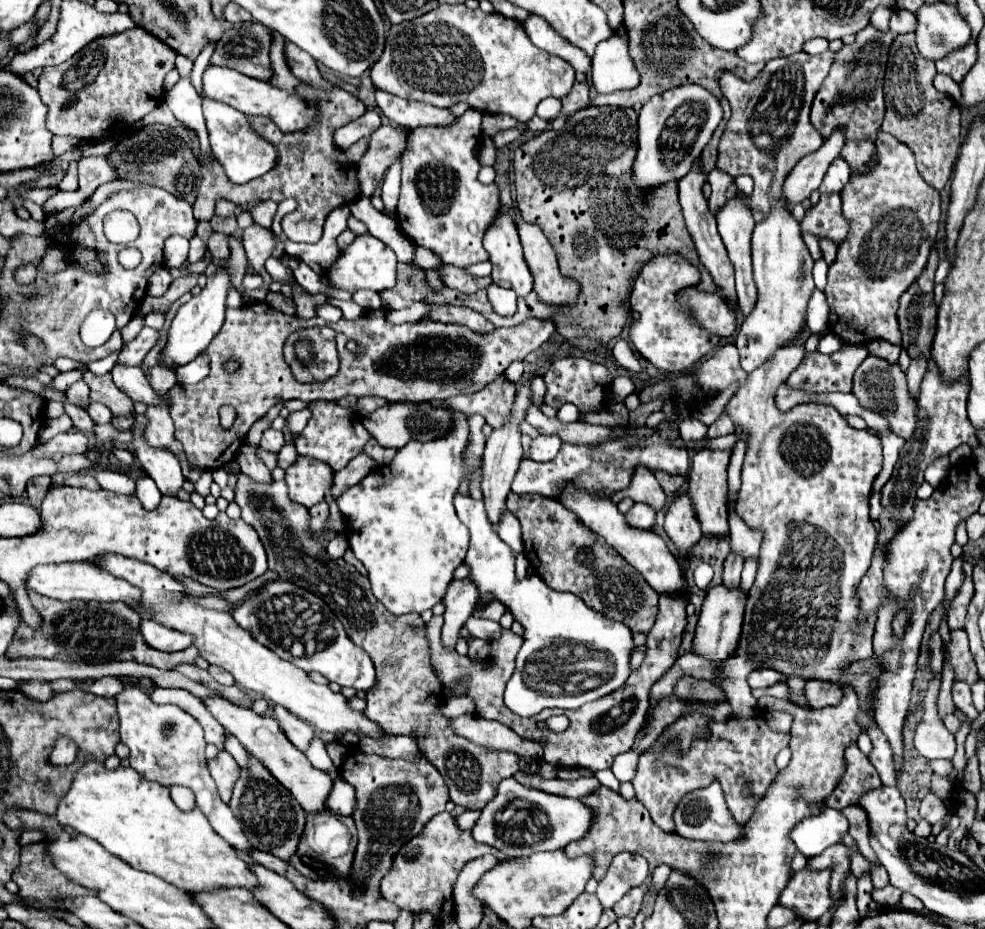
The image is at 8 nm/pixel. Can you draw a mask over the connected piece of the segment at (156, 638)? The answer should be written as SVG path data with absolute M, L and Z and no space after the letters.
M142 620L140 632L142 632L146 644L152 646L152 648L156 648L156 650L176 652L176 650L184 650L184 648L192 646L192 636L180 634L176 630L168 630L168 628L164 628L164 626L156 624L156 622Z

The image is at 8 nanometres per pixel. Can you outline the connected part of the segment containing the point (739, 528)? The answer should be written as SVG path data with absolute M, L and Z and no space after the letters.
M734 508L728 510L728 520L730 520L730 546L732 552L742 554L744 558L750 556L758 556L760 552L760 544L762 544L762 532L758 528L750 528L738 514Z

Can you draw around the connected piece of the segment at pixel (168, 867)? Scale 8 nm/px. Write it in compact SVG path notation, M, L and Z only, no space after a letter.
M86 762L74 772L70 790L60 798L56 818L64 826L94 838L106 846L110 854L124 858L136 870L156 874L186 892L194 894L222 886L244 886L250 890L256 886L256 878L252 878L248 864L214 832L198 808L182 812L172 802L168 788L144 780L130 766L108 770L104 762Z

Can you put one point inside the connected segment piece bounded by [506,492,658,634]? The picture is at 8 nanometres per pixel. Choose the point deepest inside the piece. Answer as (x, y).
(563, 551)

